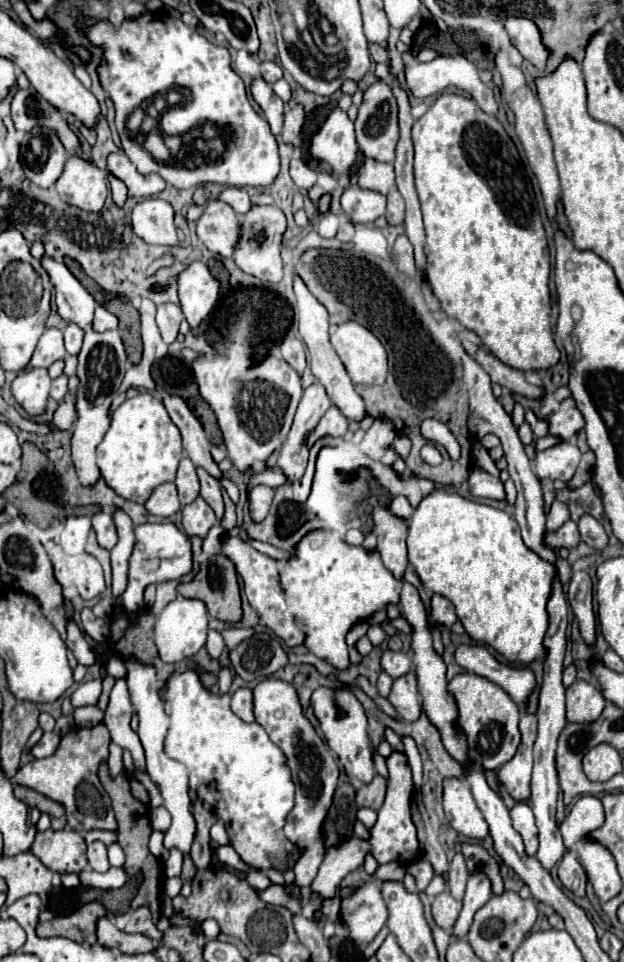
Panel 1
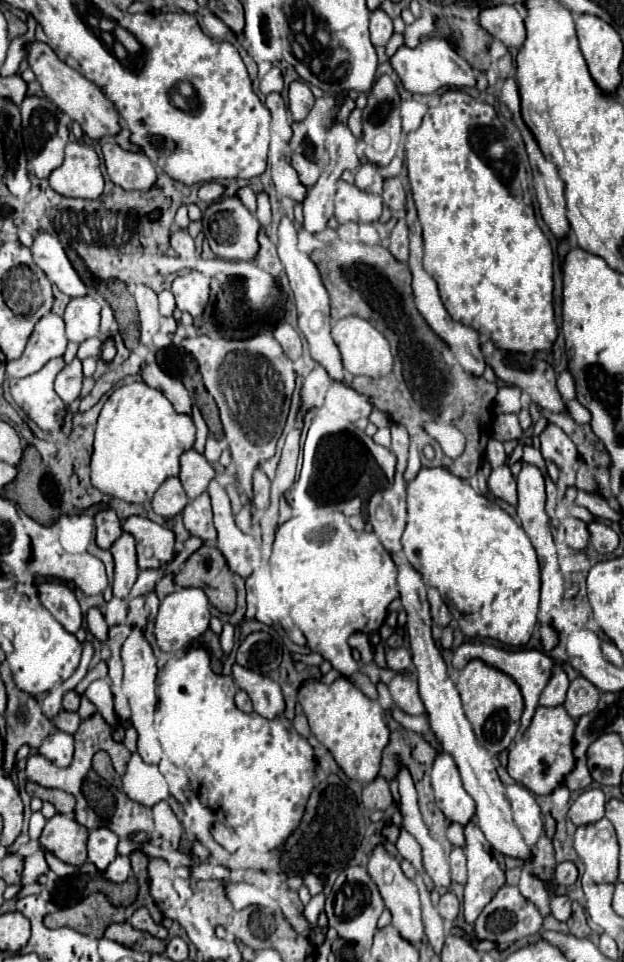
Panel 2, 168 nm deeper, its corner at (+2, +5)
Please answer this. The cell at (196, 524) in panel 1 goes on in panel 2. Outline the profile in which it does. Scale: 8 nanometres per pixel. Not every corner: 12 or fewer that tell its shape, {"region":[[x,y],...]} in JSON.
{"region":[[210,496],[184,508],[184,526],[202,542],[216,540]]}

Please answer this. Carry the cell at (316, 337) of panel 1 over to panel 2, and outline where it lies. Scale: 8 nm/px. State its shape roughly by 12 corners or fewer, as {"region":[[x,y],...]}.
{"region":[[290,218],[278,224],[278,256],[288,274],[298,326],[312,358],[344,380],[330,336],[330,300],[320,272],[298,250]]}

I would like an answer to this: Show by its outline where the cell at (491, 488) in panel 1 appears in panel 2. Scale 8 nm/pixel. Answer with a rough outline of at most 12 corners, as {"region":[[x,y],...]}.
{"region":[[506,464],[490,474],[496,498],[516,506],[516,478]]}

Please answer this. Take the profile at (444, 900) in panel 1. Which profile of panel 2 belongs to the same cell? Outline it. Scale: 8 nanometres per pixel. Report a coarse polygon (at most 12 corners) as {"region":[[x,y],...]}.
{"region":[[452,892],[440,896],[438,910],[446,922],[460,914],[460,900]]}

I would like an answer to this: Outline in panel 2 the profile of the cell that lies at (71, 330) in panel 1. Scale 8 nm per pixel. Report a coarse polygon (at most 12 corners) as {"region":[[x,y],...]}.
{"region":[[92,294],[64,310],[66,338],[80,344],[98,336],[102,306]]}

